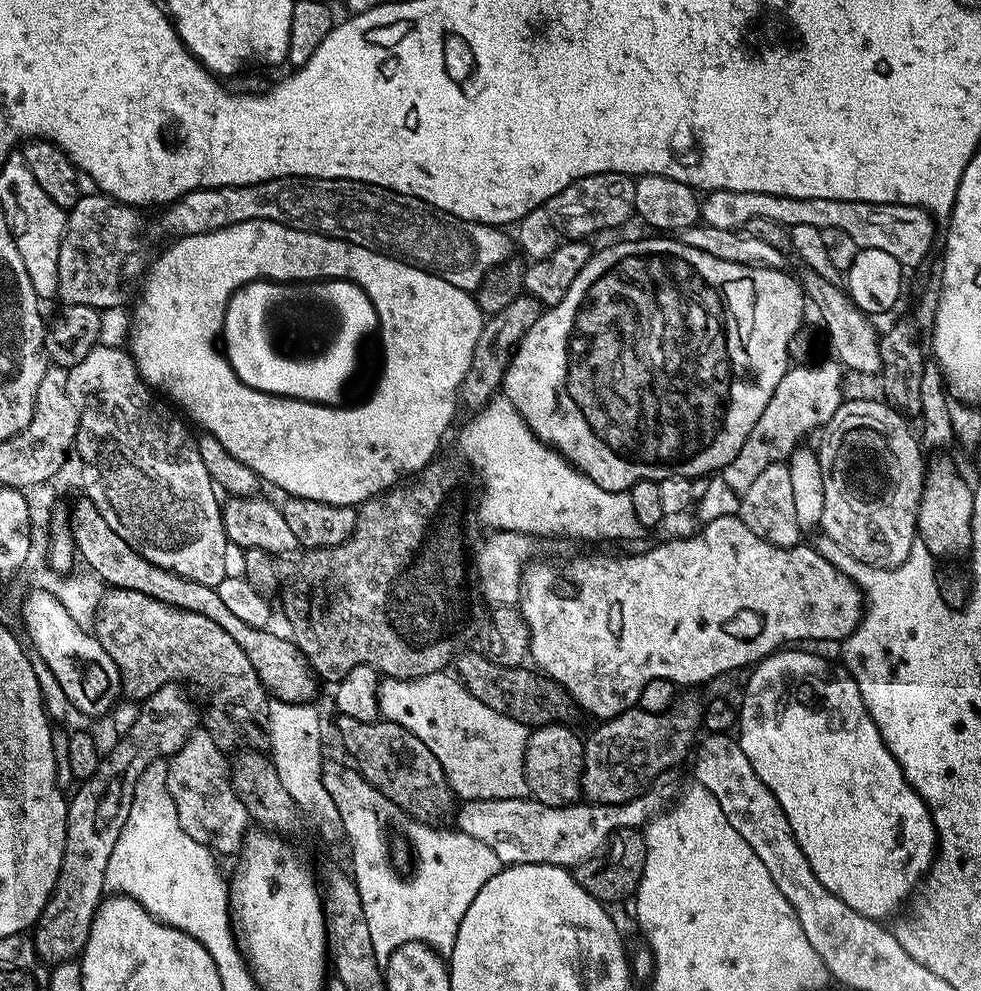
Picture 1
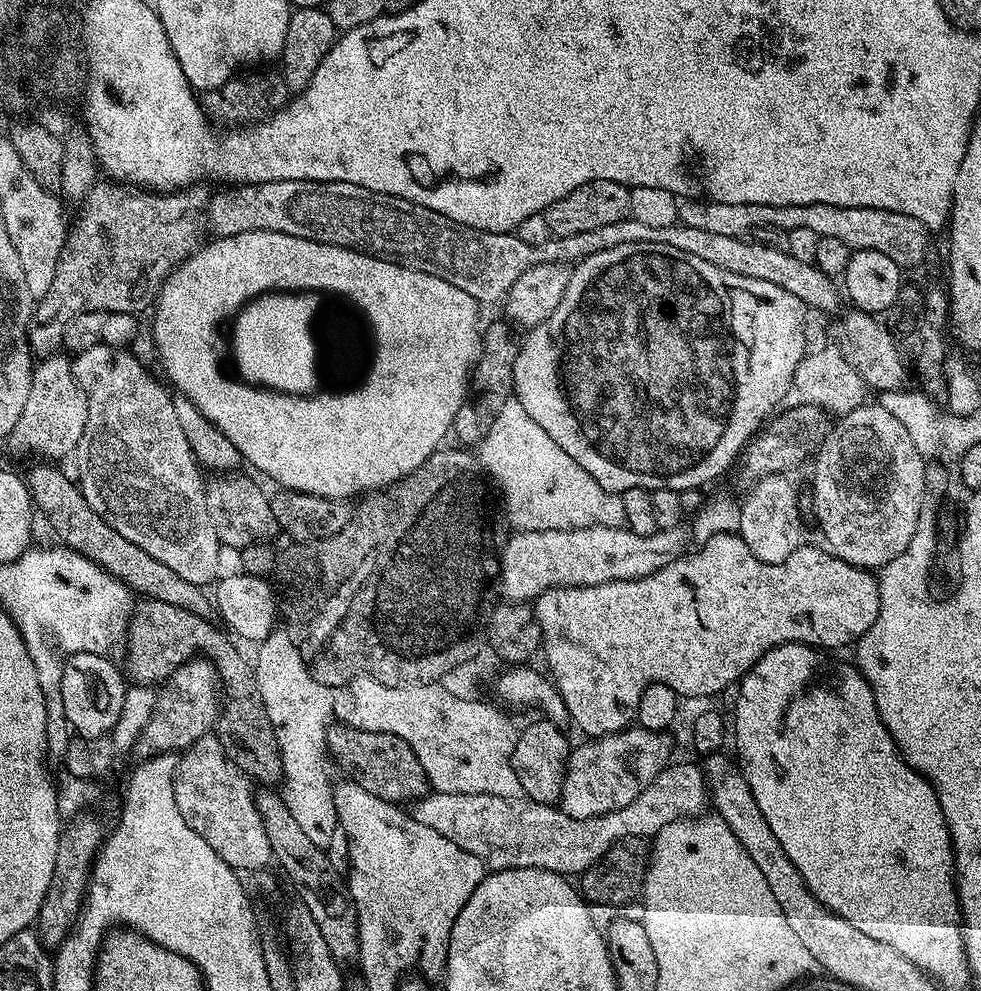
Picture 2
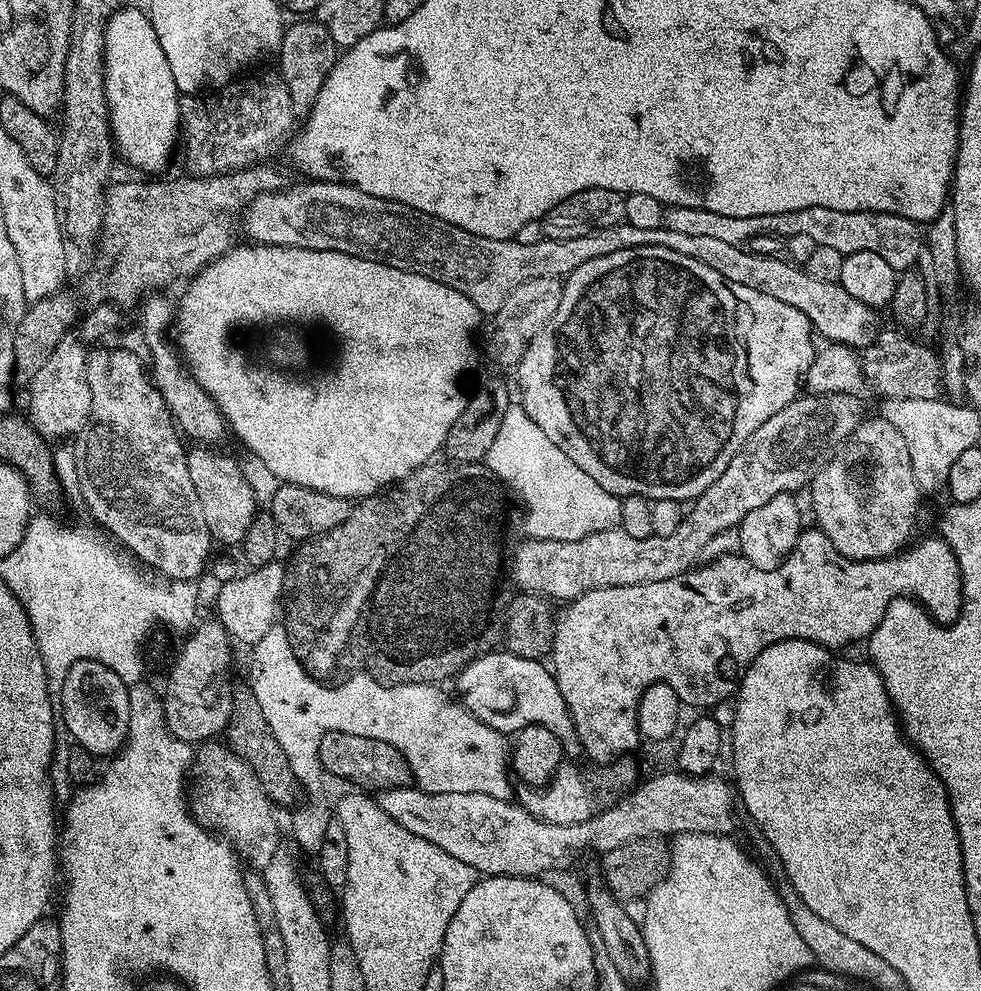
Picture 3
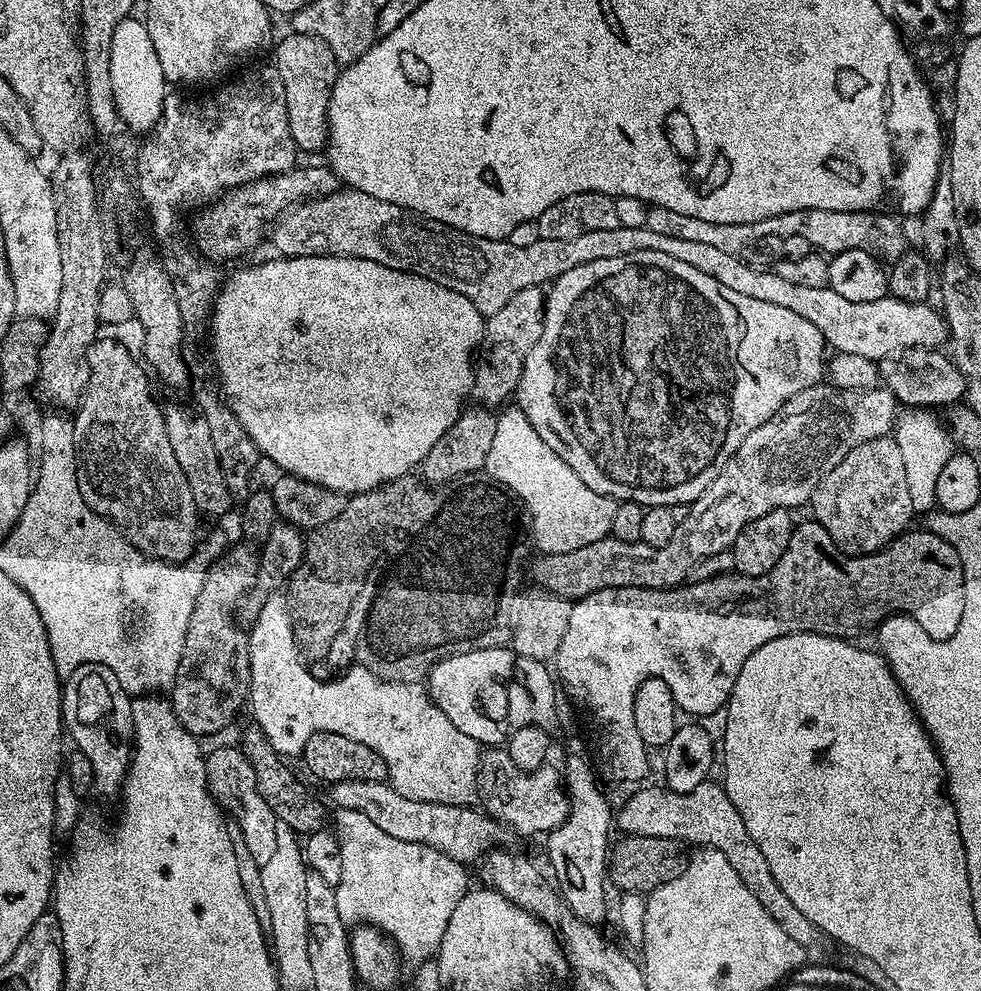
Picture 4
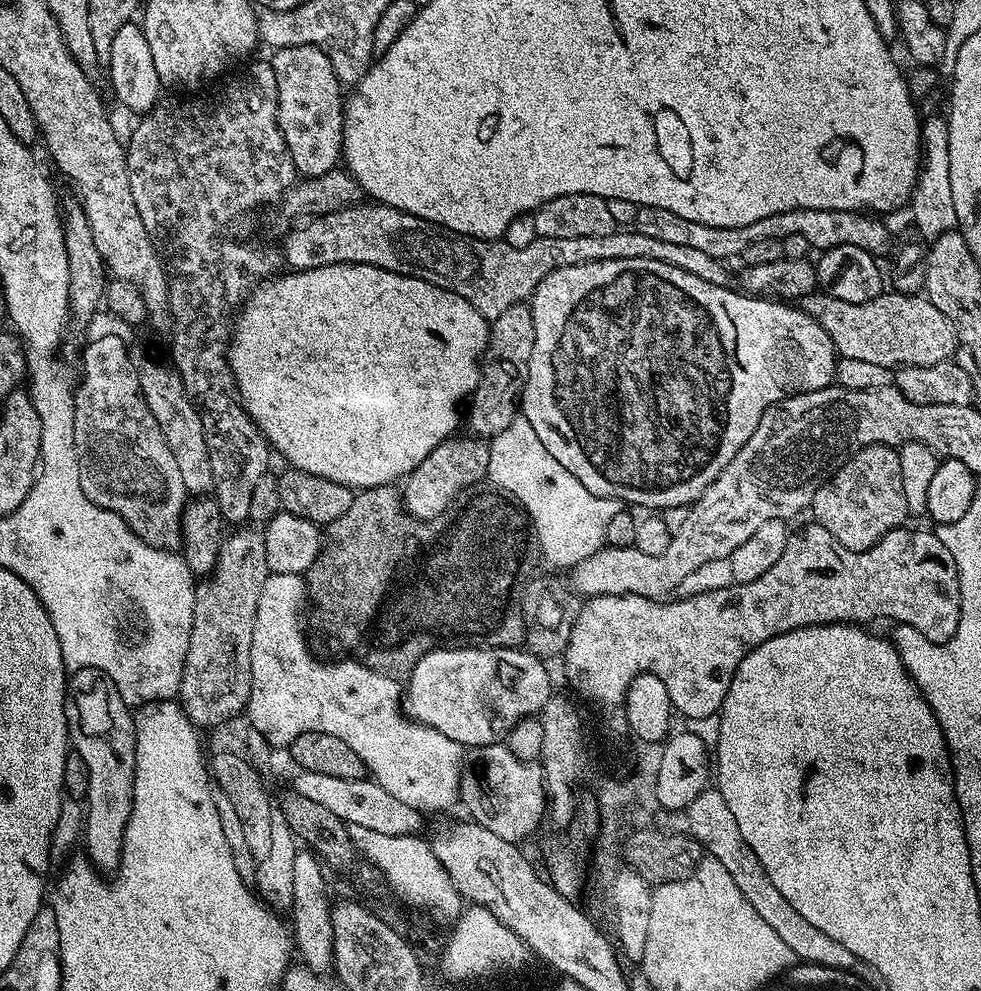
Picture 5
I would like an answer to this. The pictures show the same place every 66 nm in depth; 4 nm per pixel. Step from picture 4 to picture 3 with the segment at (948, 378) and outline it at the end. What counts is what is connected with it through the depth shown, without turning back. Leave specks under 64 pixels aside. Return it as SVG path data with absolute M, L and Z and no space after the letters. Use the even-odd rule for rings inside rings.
M896 332L879 333L878 339L869 344L862 356L864 366L864 379L869 389L873 388L877 392L877 397L896 398L916 398L916 399L941 399L944 392L943 366L940 363L939 355L930 347L919 344L916 340L907 340L904 336L899 336Z

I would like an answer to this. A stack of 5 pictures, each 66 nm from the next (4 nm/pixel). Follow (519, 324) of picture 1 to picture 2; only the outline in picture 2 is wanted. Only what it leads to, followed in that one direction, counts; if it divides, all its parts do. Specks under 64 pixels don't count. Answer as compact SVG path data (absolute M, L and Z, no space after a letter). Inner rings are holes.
M507 323L504 324L492 324L489 328L487 325L483 329L482 351L472 367L470 391L465 395L452 423L452 432L461 440L457 440L461 445L472 446L483 440L492 423L498 418L498 410L502 410L504 403L513 395L512 375L516 356L520 352L520 344L512 337L513 329Z

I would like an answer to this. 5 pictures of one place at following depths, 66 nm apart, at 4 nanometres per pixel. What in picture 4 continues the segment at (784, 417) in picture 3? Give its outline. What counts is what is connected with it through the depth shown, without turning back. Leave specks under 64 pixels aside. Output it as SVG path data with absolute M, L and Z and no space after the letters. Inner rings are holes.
M830 382L810 386L794 394L794 398L785 402L769 420L758 426L758 430L754 430L754 434L750 434L750 438L746 438L746 442L742 442L742 446L738 446L730 462L722 466L722 474L718 474L709 488L692 501L685 511L689 512L679 517L670 542L655 548L643 542L631 544L605 538L562 554L540 554L536 561L531 561L531 579L533 576L541 589L565 598L589 596L603 588L675 588L691 577L698 562L719 552L729 551L739 541L744 527L754 522L754 518L762 518L762 514L770 514L770 510L796 510L799 504L807 505L823 476L830 474L830 470L834 470L834 466L838 466L838 462L842 462L842 458L846 458L854 446L889 435L896 427L897 417L896 395L883 386L873 386L867 390L835 388Z

